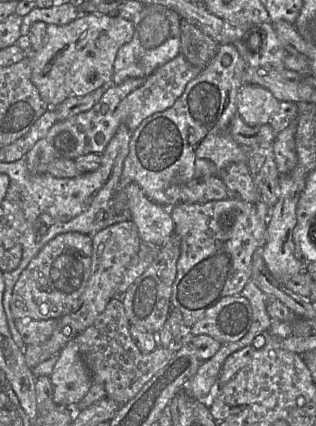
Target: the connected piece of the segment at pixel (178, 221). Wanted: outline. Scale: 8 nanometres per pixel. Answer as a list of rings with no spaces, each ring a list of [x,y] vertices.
[[[236,198],[209,201],[206,203],[180,203],[172,206],[171,217],[175,234],[180,242],[176,278],[172,286],[171,305],[178,310],[185,326],[191,328],[210,307],[220,299],[241,295],[252,276],[252,256],[257,248],[266,244],[267,222],[270,207],[263,201],[245,202]]]

